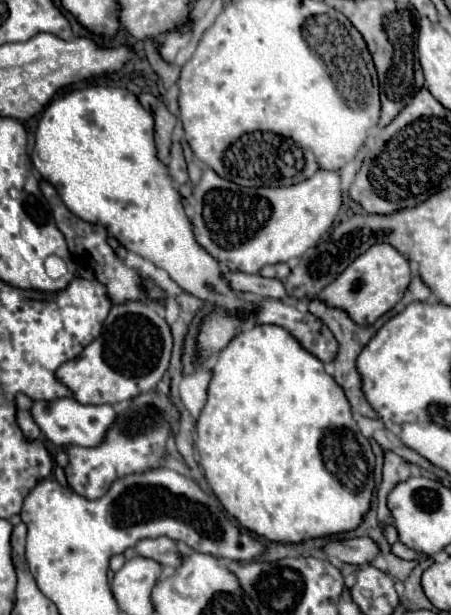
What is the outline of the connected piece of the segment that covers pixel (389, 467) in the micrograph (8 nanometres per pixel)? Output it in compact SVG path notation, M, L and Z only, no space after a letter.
M391 450L383 452L383 458L385 458L385 462L383 462L383 482L377 488L377 516L379 516L381 526L391 524L391 514L389 514L389 508L387 508L387 494L391 492L391 488L397 482L407 480L411 476L409 462L405 458L397 456Z

